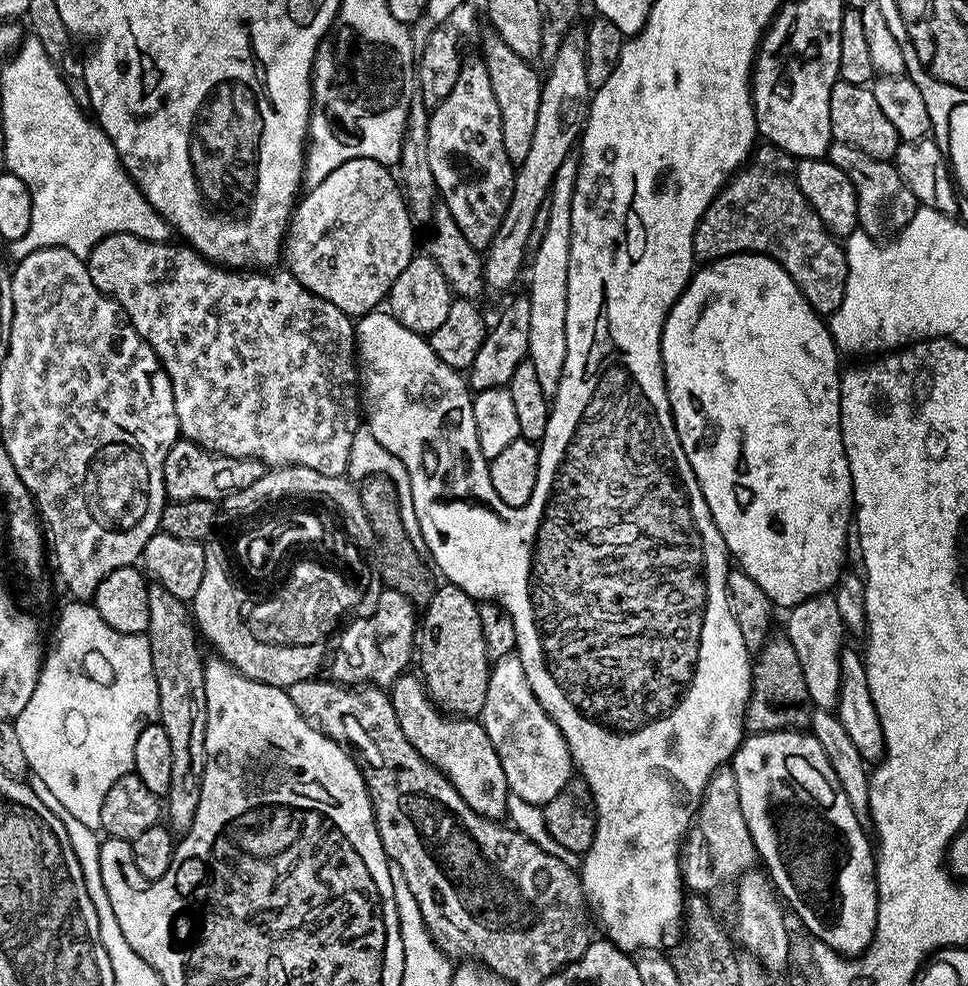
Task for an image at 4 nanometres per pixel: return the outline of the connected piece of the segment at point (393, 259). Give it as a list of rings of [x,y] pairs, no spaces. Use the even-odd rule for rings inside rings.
[[[350,158],[350,162],[342,162],[338,170],[330,170],[318,186],[308,188],[299,197],[284,233],[282,260],[288,263],[287,271],[306,290],[318,294],[318,298],[326,298],[326,302],[334,302],[338,310],[353,318],[379,309],[385,303],[398,274],[410,266],[417,251],[416,236],[412,233],[413,213],[397,177],[388,172],[391,172],[389,165],[374,162],[374,158]]]

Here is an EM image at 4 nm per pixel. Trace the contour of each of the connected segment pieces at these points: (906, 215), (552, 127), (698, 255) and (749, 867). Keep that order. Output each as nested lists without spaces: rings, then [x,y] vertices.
[[[835,142],[828,147],[826,158],[831,164],[838,166],[838,170],[842,170],[842,174],[846,174],[846,178],[850,178],[854,186],[858,202],[856,222],[859,231],[872,236],[877,242],[899,236],[900,231],[910,222],[910,218],[914,218],[918,201],[914,198],[910,186],[902,182],[902,174],[898,174],[895,163],[870,158],[870,154],[862,154],[862,150],[854,146]]]
[[[573,30],[558,46],[558,54],[547,65],[548,76],[543,77],[540,90],[540,101],[538,102],[538,126],[534,126],[534,139],[530,142],[530,154],[526,154],[524,160],[519,161],[515,169],[514,190],[510,194],[510,206],[506,206],[506,214],[502,214],[502,222],[498,230],[494,230],[494,238],[488,243],[483,253],[484,261],[484,287],[490,293],[504,292],[520,276],[520,267],[525,267],[530,256],[528,243],[530,234],[534,230],[534,222],[538,218],[538,210],[542,210],[548,203],[548,194],[552,190],[554,174],[558,174],[558,166],[566,162],[566,158],[573,153],[582,132],[578,127],[583,125],[590,103],[590,89],[586,82],[586,42],[584,32]]]
[[[761,143],[753,151],[748,163],[724,185],[724,189],[702,214],[694,230],[692,255],[697,261],[711,262],[720,260],[723,256],[732,256],[736,252],[757,252],[759,256],[777,260],[782,270],[790,274],[804,300],[810,302],[813,310],[828,318],[838,310],[838,306],[842,306],[842,298],[846,294],[848,253],[845,245],[829,232],[822,218],[818,218],[818,214],[802,194],[796,181],[796,166],[797,161],[788,152],[770,143]]]
[[[731,767],[719,768],[710,778],[708,788],[697,809],[692,827],[689,827],[685,836],[685,842],[681,849],[681,876],[684,878],[687,891],[692,894],[709,894],[715,888],[720,888],[723,884],[730,885],[743,876],[744,873],[753,871],[757,867],[758,857],[754,838],[750,836],[750,826],[746,824],[744,811],[738,802],[738,794],[734,791],[732,782]]]

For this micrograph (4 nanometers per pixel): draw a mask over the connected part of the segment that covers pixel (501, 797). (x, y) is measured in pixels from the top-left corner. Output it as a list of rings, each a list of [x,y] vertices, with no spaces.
[[[416,674],[399,676],[390,685],[390,695],[394,714],[398,714],[398,726],[402,726],[402,734],[406,734],[406,742],[410,742],[410,746],[414,746],[414,750],[430,762],[430,766],[434,766],[452,783],[470,810],[488,820],[500,820],[508,811],[510,795],[506,770],[502,770],[498,750],[494,750],[494,742],[490,742],[479,719],[441,712],[428,697],[423,679]]]

